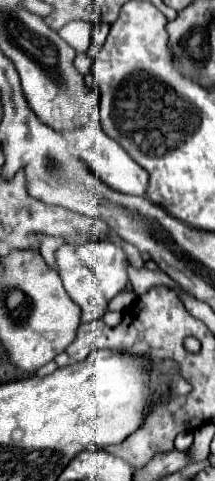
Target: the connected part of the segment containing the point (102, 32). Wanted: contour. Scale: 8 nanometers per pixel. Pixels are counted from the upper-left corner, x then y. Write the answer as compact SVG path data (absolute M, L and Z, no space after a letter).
M95 24L93 26L93 34L91 34L91 48L89 48L89 56L95 58L95 54L101 50L101 46L105 44L109 32L109 24Z

